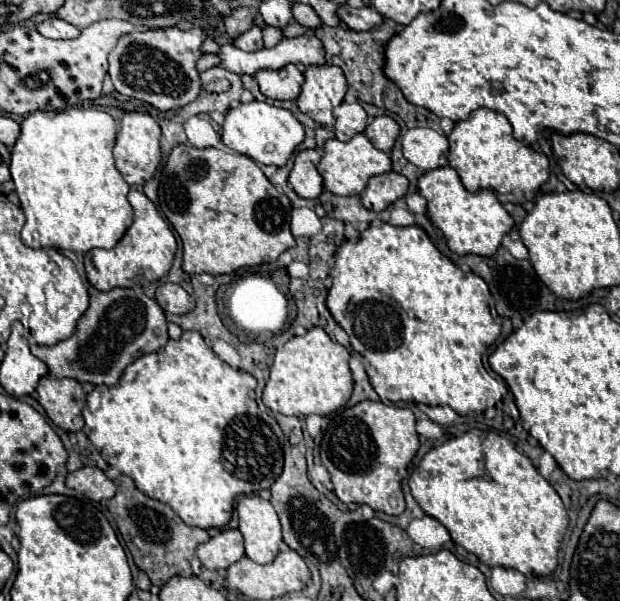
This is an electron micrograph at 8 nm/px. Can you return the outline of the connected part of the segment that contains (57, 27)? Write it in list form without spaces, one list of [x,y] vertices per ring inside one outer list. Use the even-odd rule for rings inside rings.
[[[47,17],[43,23],[37,25],[37,31],[49,39],[73,39],[79,35],[79,29],[59,17]]]

